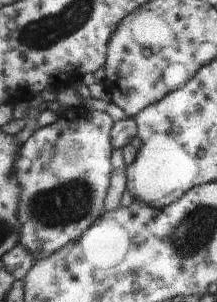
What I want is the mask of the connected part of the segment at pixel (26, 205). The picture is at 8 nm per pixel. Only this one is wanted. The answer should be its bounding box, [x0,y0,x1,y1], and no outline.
[16,108,114,263]

